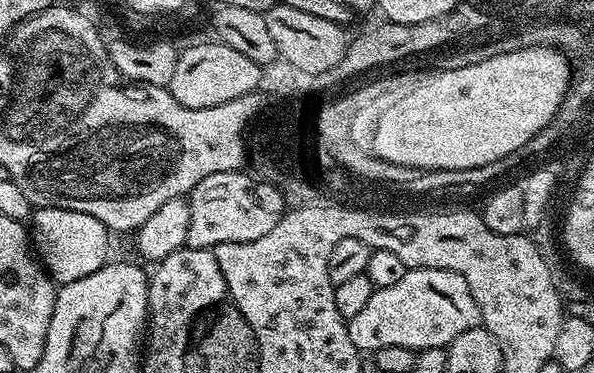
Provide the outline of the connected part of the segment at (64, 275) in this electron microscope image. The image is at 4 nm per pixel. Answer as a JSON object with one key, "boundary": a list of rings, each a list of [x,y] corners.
{"boundary":[[[59,208],[35,209],[30,219],[32,244],[42,266],[59,285],[84,278],[107,263],[109,229],[83,212]]]}

